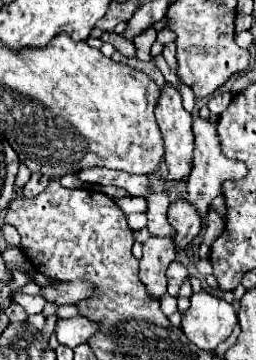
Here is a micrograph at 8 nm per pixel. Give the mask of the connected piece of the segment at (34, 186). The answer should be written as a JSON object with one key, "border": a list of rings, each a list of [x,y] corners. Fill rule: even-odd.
{"border":[[[41,172],[31,174],[29,182],[23,186],[23,196],[37,196],[41,190],[45,190],[47,182],[49,182],[49,178],[45,174],[41,174]]]}

